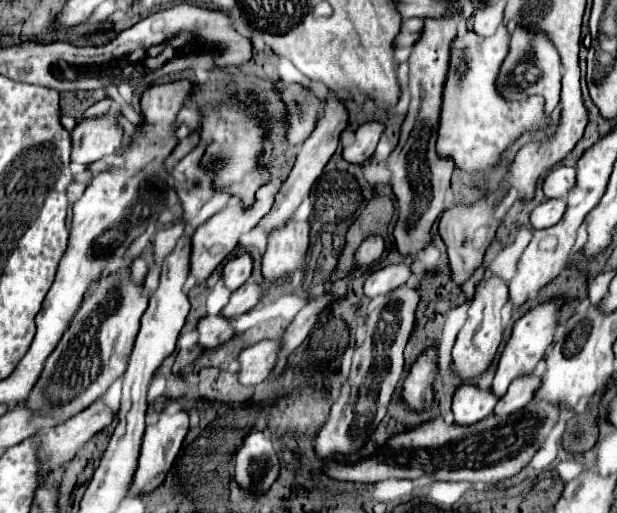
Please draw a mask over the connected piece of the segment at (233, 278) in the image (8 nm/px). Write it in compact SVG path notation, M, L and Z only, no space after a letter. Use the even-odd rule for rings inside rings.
M249 255L235 257L235 259L225 263L225 267L221 271L221 279L229 291L235 291L249 279L251 269L253 269L253 263L251 263Z

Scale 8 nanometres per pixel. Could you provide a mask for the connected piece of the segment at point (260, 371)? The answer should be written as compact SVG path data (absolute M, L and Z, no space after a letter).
M259 341L247 349L243 349L237 357L241 369L239 369L239 383L241 385L257 385L273 369L273 361L277 361L279 343L273 341Z

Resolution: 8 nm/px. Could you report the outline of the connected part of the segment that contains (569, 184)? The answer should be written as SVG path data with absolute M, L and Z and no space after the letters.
M555 167L545 183L543 183L543 193L547 199L567 199L569 191L573 189L573 185L577 183L577 171L575 167Z

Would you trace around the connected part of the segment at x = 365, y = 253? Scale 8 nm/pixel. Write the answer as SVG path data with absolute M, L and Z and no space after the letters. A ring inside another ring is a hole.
M369 237L367 241L363 241L363 245L359 247L359 251L357 251L357 255L355 255L357 263L369 265L369 263L377 261L377 259L381 257L381 253L383 253L383 245L385 245L385 243L383 243L381 237Z

